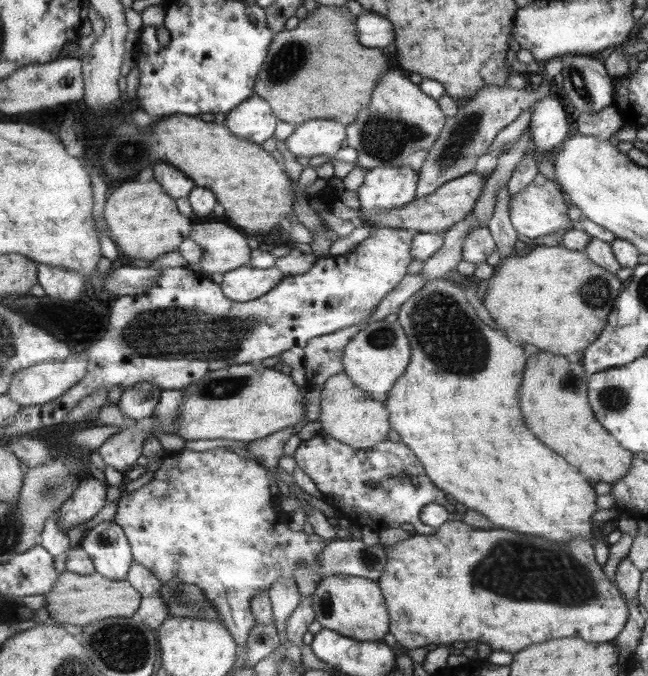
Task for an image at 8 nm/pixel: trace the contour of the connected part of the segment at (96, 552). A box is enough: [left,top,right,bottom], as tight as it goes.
[78,521,134,580]

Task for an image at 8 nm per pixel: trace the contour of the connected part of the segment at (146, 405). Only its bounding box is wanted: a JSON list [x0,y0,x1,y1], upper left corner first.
[117,382,161,422]

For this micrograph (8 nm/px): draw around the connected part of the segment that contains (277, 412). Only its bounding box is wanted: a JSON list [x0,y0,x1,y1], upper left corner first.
[172,364,306,443]

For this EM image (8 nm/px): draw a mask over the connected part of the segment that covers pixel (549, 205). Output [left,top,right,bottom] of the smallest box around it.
[509,173,570,238]

